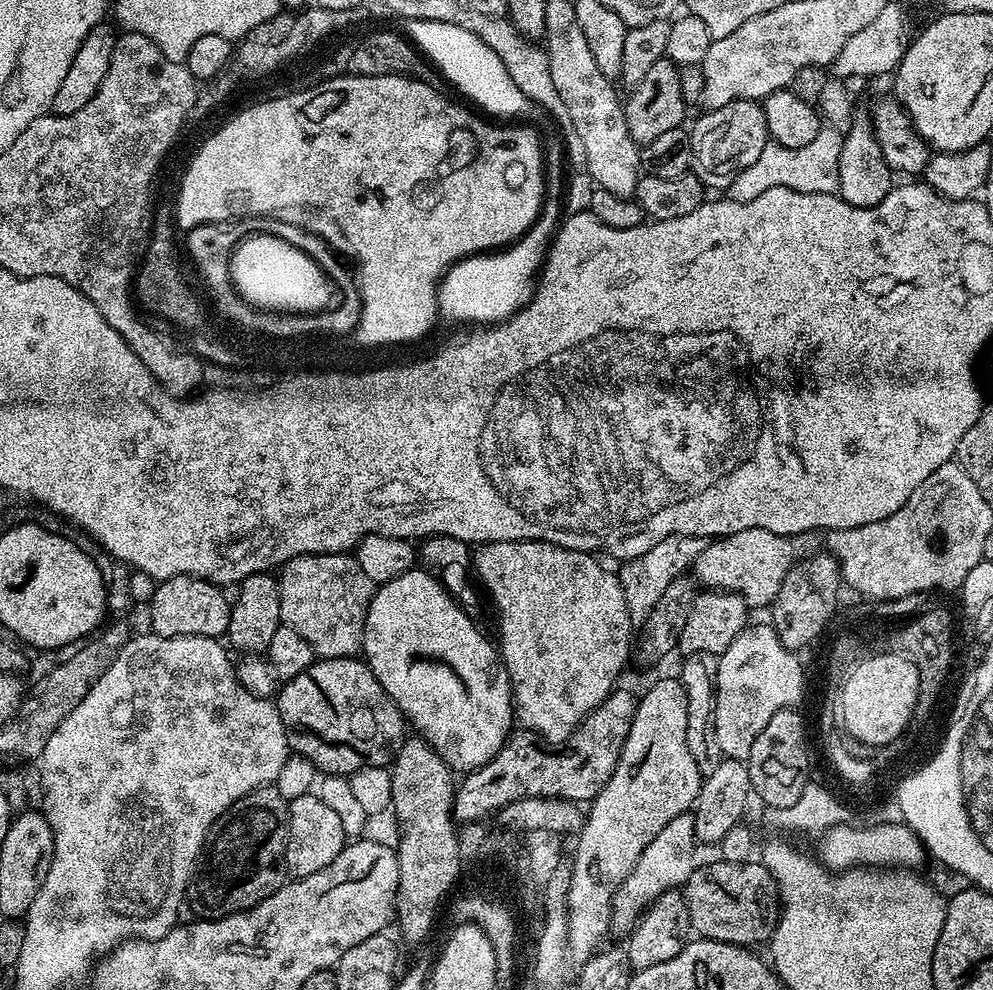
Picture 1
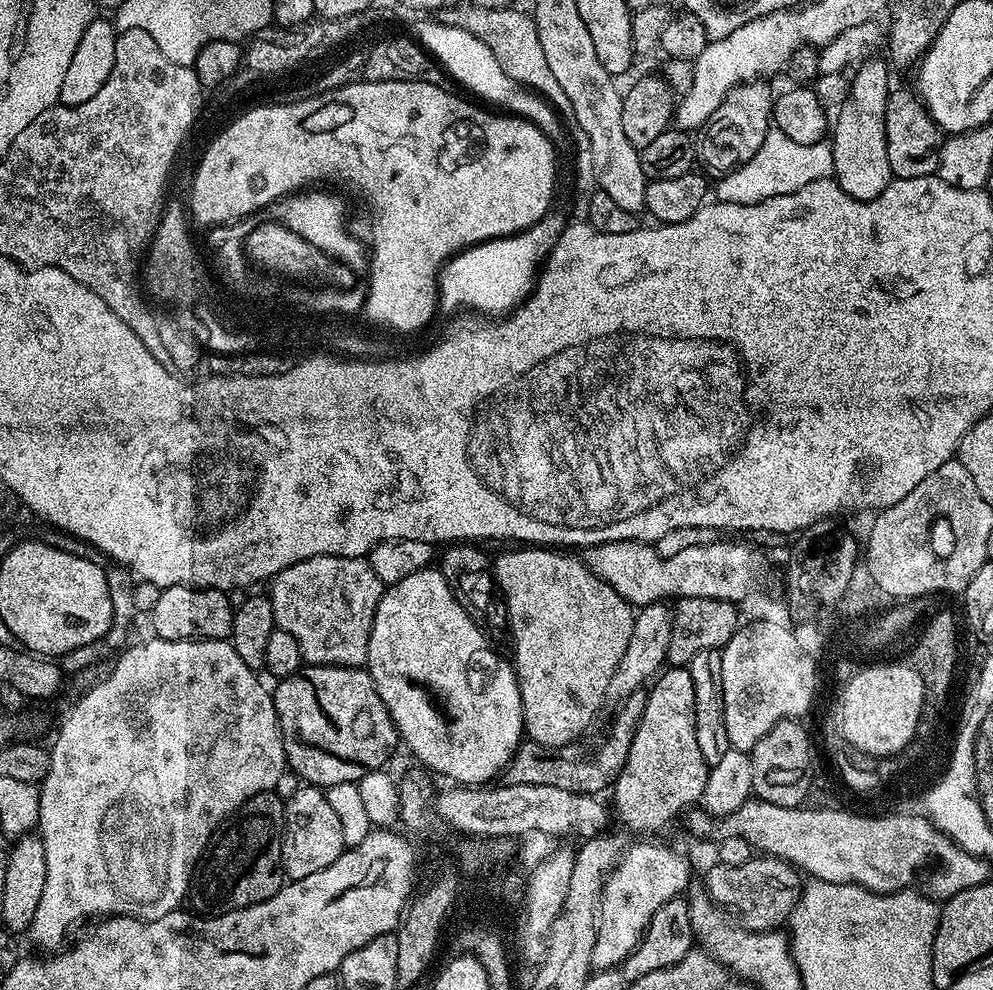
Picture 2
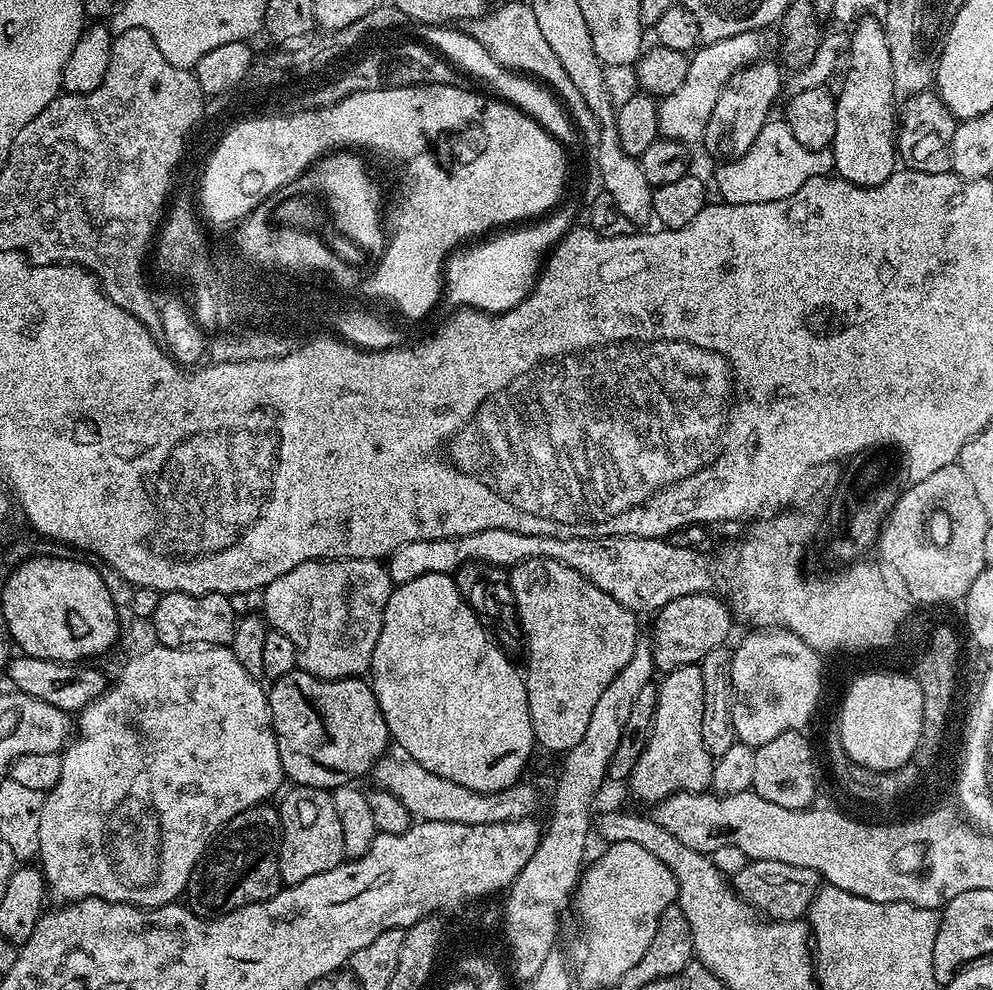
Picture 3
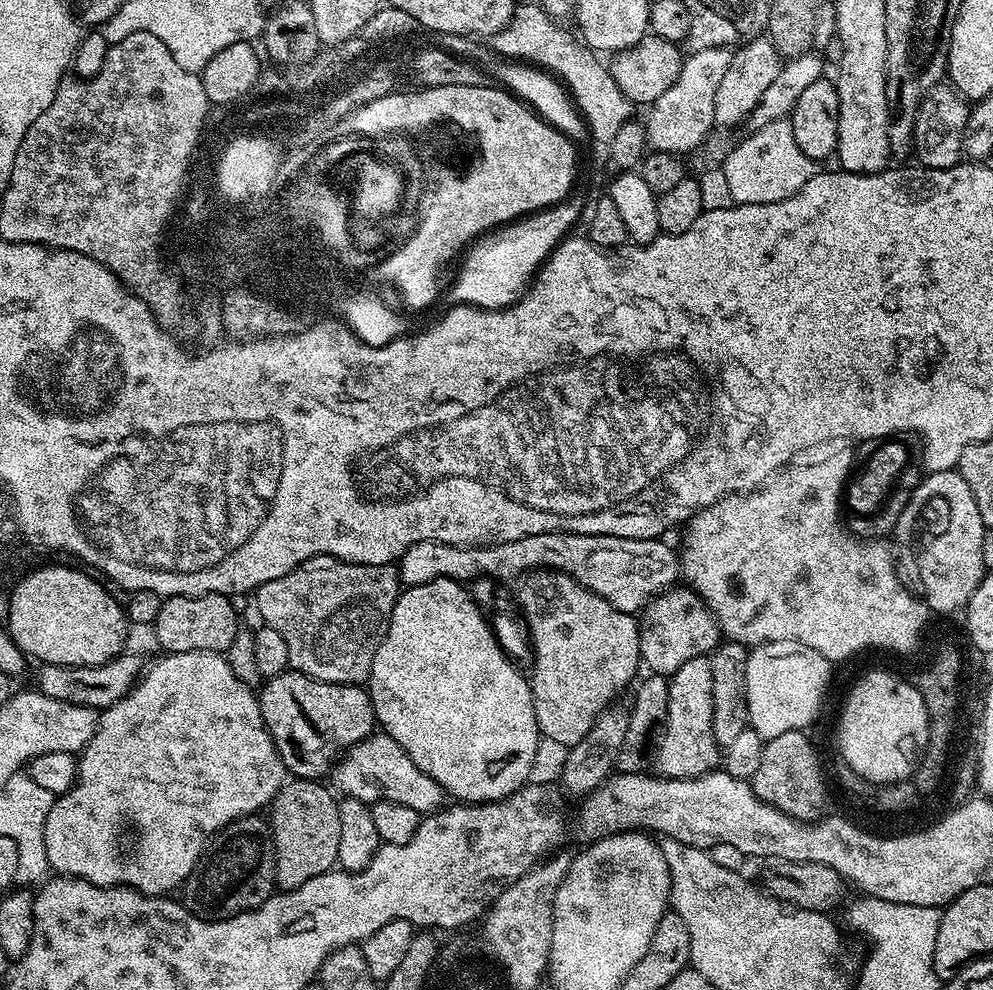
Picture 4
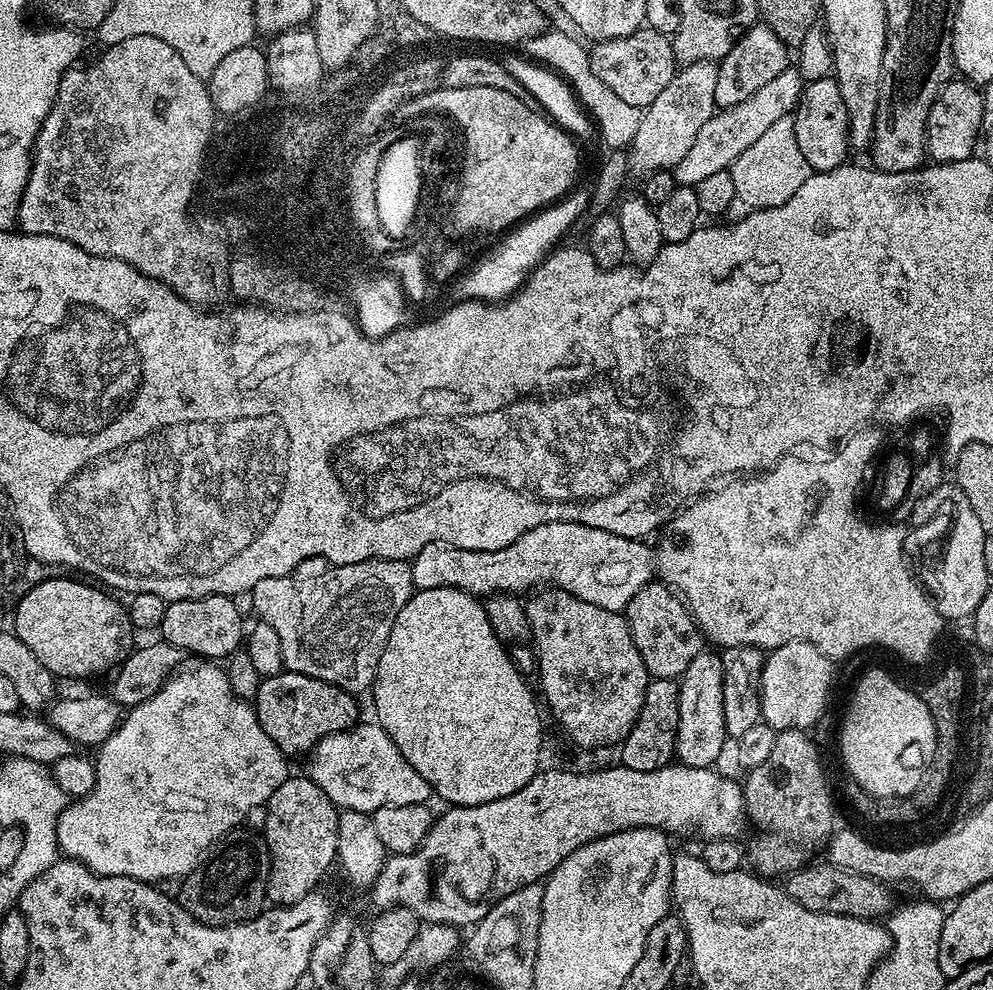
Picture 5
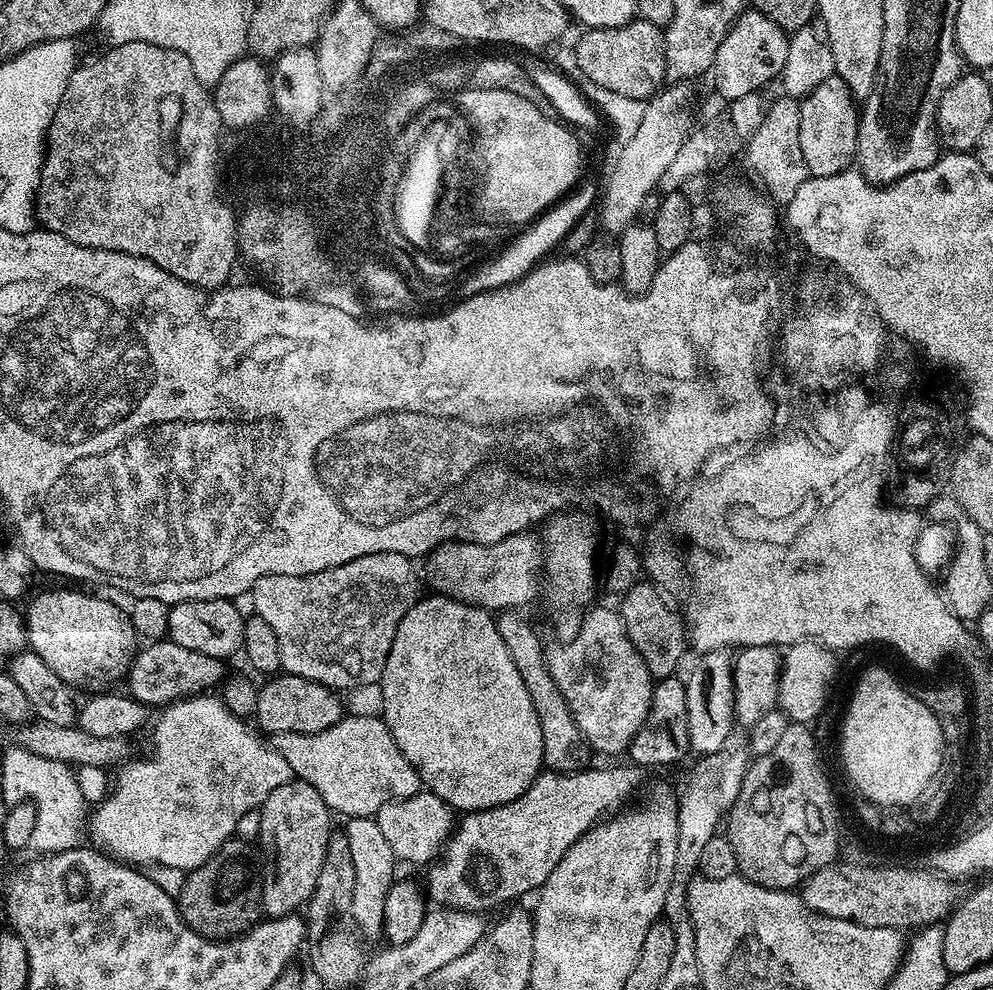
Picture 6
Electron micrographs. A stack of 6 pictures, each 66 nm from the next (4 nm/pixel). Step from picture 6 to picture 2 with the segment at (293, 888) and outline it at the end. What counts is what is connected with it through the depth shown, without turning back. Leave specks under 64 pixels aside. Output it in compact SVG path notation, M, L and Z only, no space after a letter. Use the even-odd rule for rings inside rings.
M300 786L292 797L289 795L285 799L282 862L288 880L301 880L310 874L318 874L318 870L326 870L326 866L330 866L330 862L337 860L345 851L342 825L338 823L338 814L334 814L325 789Z

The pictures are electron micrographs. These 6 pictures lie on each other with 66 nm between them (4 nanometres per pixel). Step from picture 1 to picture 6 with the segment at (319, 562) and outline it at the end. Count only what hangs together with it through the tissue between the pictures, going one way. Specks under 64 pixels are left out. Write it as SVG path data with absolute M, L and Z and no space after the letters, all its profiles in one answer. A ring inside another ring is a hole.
M383 552L382 554L366 554L362 558L354 558L350 562L346 562L342 566L334 566L333 568L327 568L314 574L302 574L301 576L270 574L269 576L260 576L254 582L251 590L254 594L256 615L260 616L269 624L270 630L274 630L274 635L278 638L278 654L280 655L281 669L287 675L310 678L314 682L325 684L326 687L337 690L356 688L359 684L375 685L379 681L382 670L386 666L386 658L390 654L390 646L394 642L394 634L398 630L398 622L402 622L406 610L410 610L410 606L416 603L418 599L418 593L416 593L416 576L418 580L418 572L417 569L416 572L412 569L412 564L413 561L407 556Z

